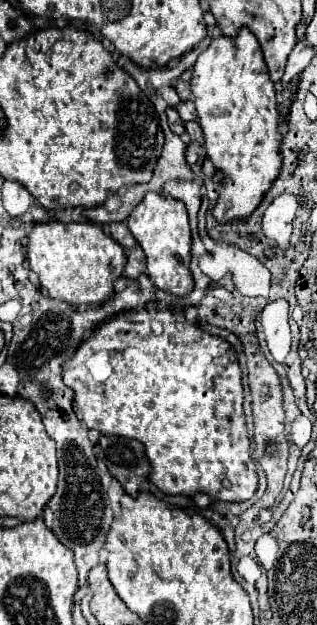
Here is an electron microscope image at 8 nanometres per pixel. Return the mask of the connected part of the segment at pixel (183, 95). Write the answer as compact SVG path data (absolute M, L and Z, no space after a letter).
M185 71L183 75L179 75L177 81L173 83L173 87L175 87L175 91L177 91L177 95L179 95L181 101L187 101L191 97L191 91L189 91L187 83L189 83L189 71Z

